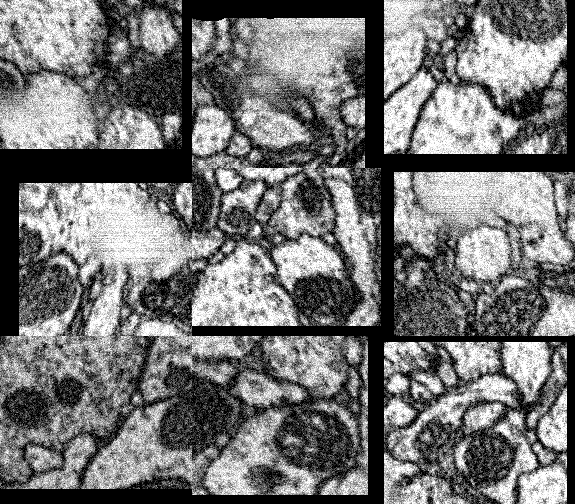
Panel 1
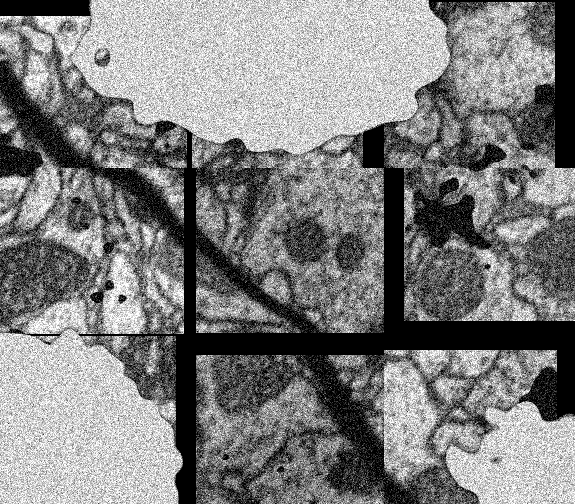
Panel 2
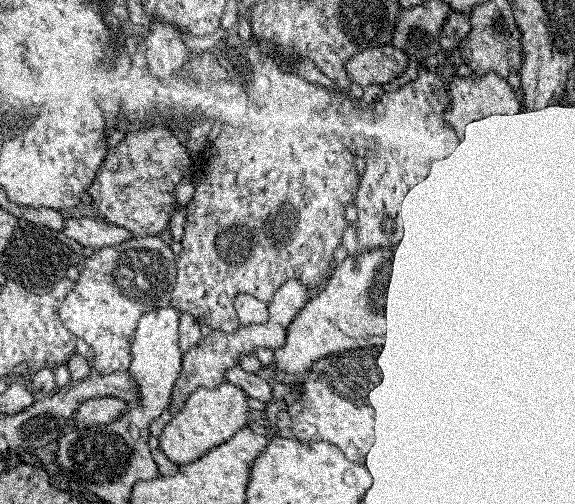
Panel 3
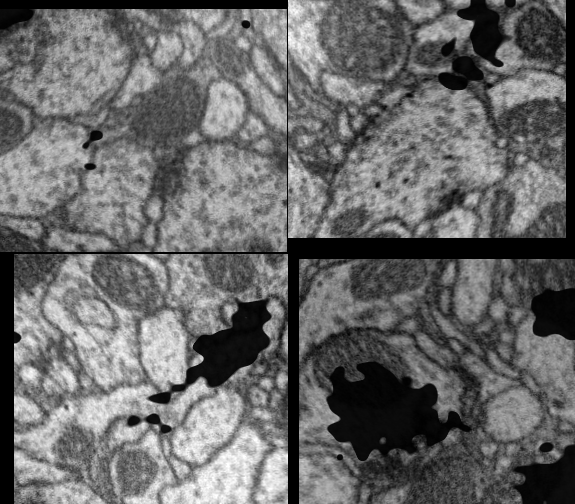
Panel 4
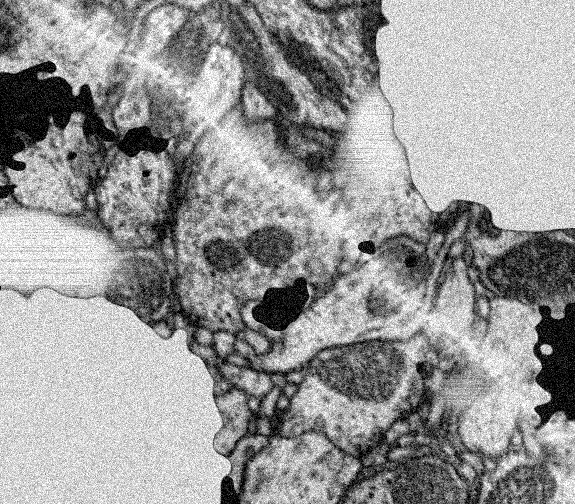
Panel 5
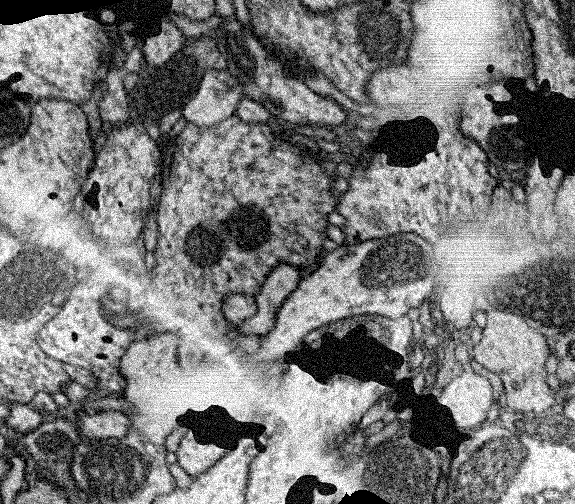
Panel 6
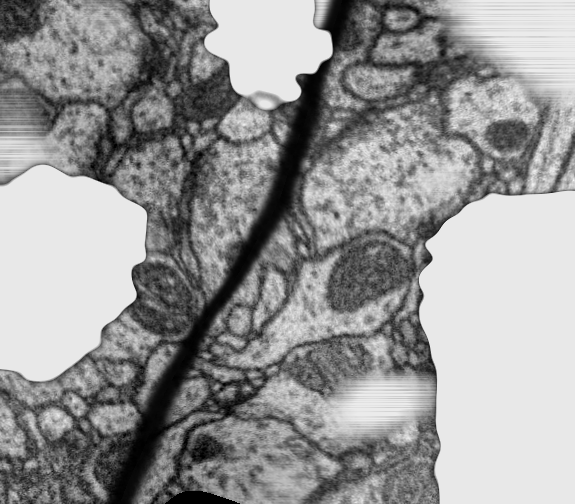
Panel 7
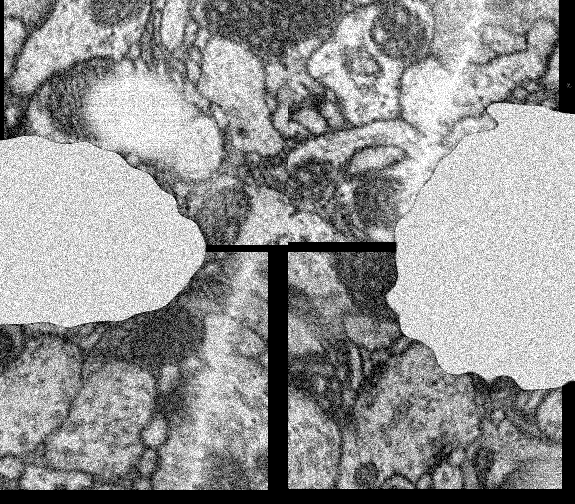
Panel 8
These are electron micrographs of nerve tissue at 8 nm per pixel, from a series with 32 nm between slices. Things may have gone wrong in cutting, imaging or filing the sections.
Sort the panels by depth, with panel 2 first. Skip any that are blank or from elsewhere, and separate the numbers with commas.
2, 7, 5, 6, 3, 1, 8, 4

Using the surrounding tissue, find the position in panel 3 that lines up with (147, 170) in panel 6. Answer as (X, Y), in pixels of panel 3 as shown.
(173, 173)

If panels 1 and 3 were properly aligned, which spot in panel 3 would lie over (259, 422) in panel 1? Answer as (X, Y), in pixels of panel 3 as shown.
(98, 259)

